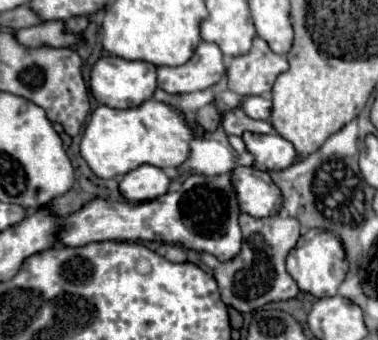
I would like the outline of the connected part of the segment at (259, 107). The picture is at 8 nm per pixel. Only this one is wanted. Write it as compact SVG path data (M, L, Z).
M243 97L239 107L251 119L267 121L271 115L271 99L269 97Z

